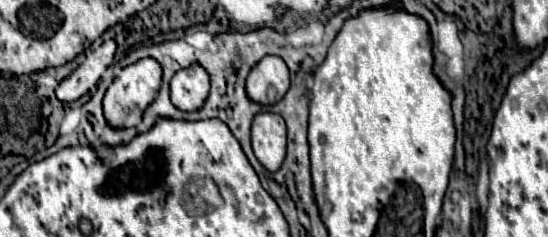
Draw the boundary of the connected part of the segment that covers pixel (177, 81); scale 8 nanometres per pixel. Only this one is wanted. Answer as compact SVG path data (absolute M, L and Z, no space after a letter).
M201 66L179 70L171 80L171 102L183 112L195 112L209 96L209 74Z

